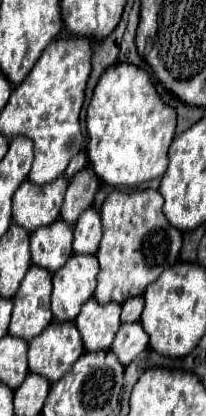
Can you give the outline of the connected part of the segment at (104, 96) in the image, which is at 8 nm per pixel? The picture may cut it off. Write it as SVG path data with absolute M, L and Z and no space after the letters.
M125 62L109 66L99 78L85 122L89 130L89 164L105 184L137 188L165 174L177 112L161 100L145 70Z

